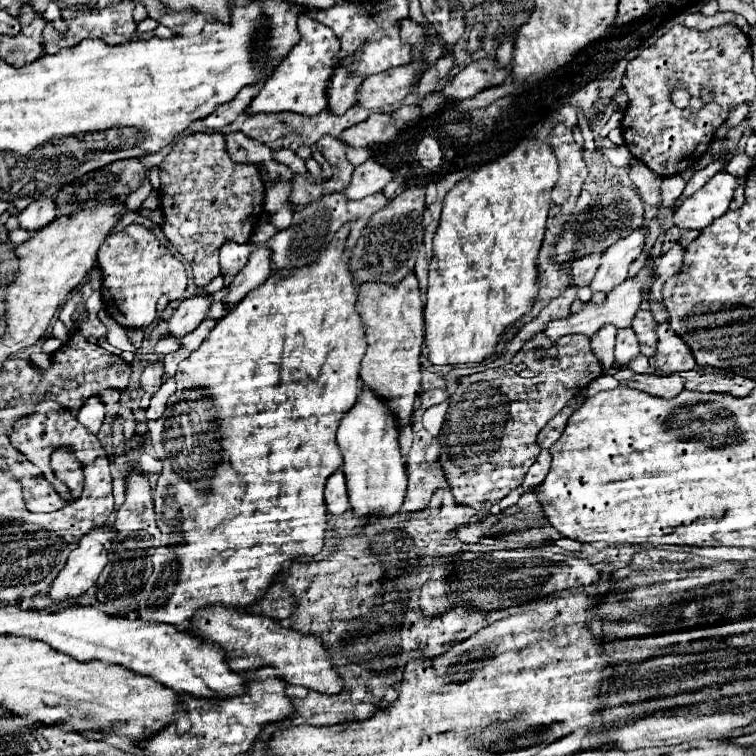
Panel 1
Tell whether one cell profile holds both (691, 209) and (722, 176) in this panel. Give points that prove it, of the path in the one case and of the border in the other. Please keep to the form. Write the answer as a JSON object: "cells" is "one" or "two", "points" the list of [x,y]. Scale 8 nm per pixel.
{"cells":"one","points":[[721,194]]}

